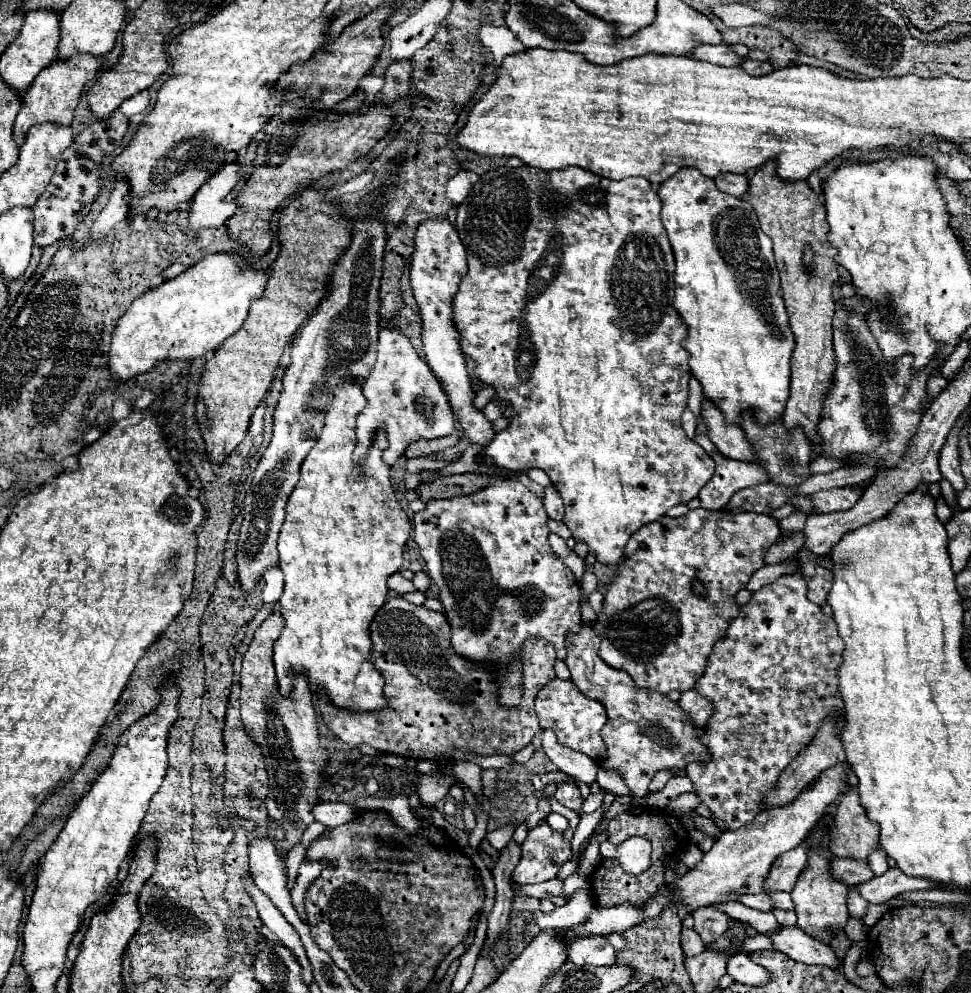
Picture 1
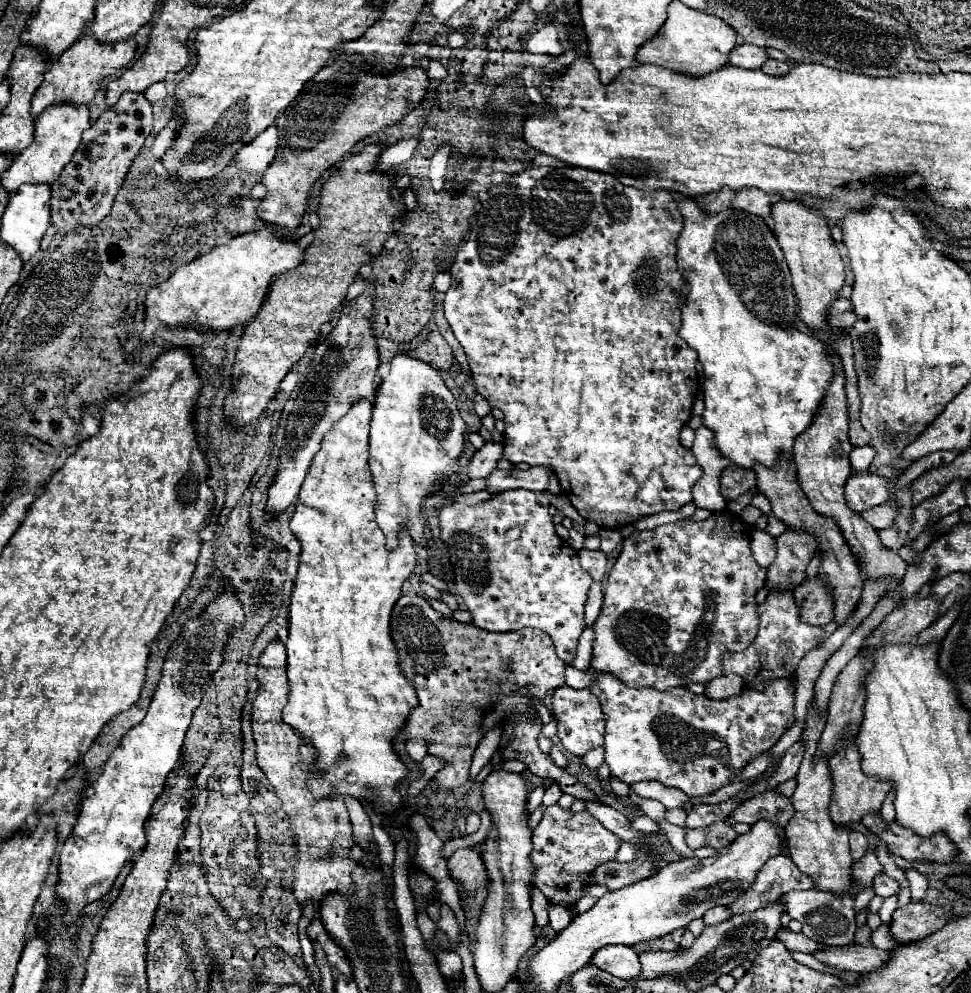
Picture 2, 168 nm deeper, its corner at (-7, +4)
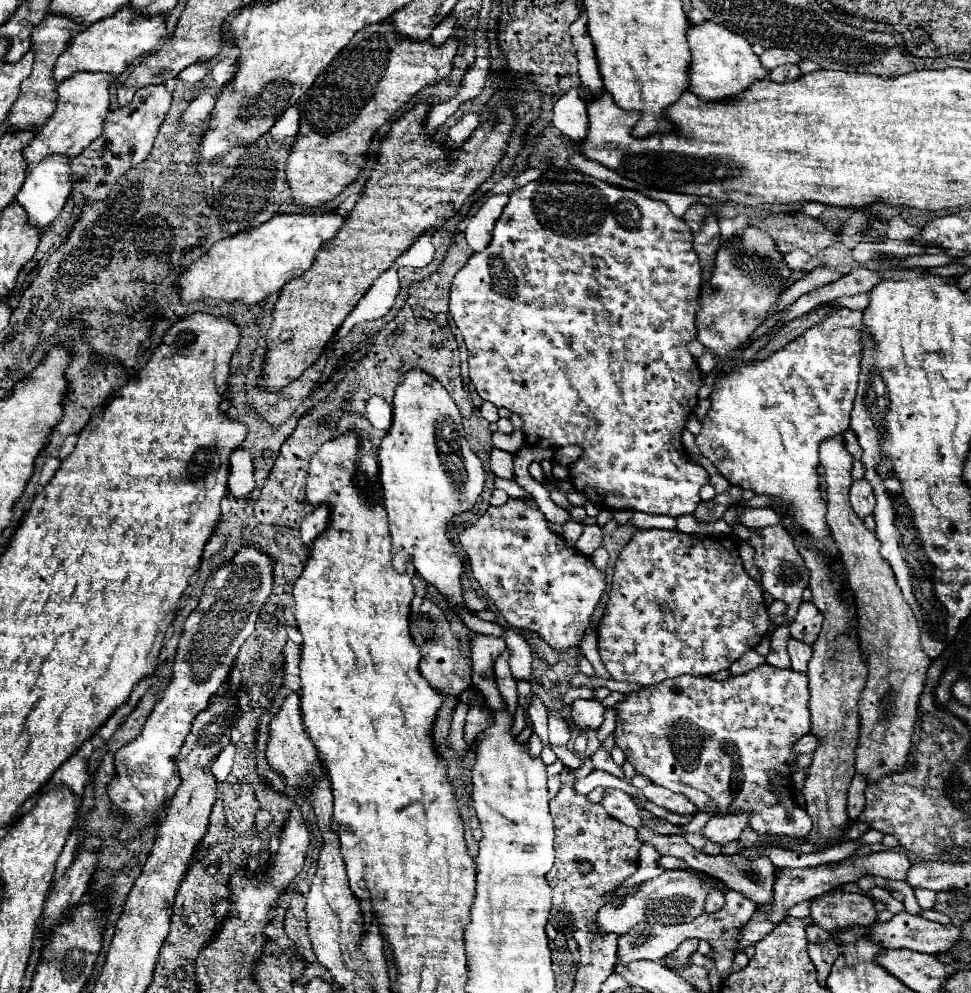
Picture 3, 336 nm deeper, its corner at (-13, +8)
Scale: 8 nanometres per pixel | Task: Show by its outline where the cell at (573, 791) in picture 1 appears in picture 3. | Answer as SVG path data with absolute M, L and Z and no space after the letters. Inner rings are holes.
M642 826L638 830L638 836L640 836L642 842L652 842L662 856L670 854L670 856L682 858L690 868L694 868L698 872L704 872L704 874L710 874L716 880L724 882L728 890L740 892L742 896L746 896L748 900L752 900L756 904L756 908L768 906L772 902L772 894L774 894L772 886L774 886L776 868L774 868L774 864L766 856L758 856L758 858L748 858L748 856L742 856L742 854L736 854L736 856L720 856L720 854L718 856L708 856L708 854L702 854L702 852L694 850L684 840L684 836L660 836L660 834L654 834L652 830L648 830L646 826Z

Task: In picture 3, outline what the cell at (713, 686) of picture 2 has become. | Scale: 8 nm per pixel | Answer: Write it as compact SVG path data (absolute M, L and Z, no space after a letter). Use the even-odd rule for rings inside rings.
M756 650L746 652L746 656L740 656L740 658L730 666L730 674L732 674L732 676L738 676L738 674L744 674L744 672L750 672L750 670L762 666L764 662L766 662L766 658L762 658Z

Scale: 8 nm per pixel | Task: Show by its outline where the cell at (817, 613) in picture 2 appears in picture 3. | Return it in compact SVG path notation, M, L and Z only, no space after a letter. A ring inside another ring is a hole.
M804 602L798 608L796 620L790 624L790 636L804 644L814 644L818 632L822 628L822 614L812 602Z

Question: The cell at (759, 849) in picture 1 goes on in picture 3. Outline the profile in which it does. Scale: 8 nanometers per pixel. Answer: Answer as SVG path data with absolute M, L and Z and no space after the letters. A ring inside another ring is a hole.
M666 870L662 876L642 882L640 890L634 896L624 896L624 904L620 904L616 908L612 904L606 904L598 912L596 922L598 922L598 928L602 932L616 932L616 934L624 934L640 922L656 922L656 924L690 922L704 912L706 894L710 890L720 890L722 886L724 884L718 880L706 882L706 880L700 880L696 874L686 872L686 870Z

